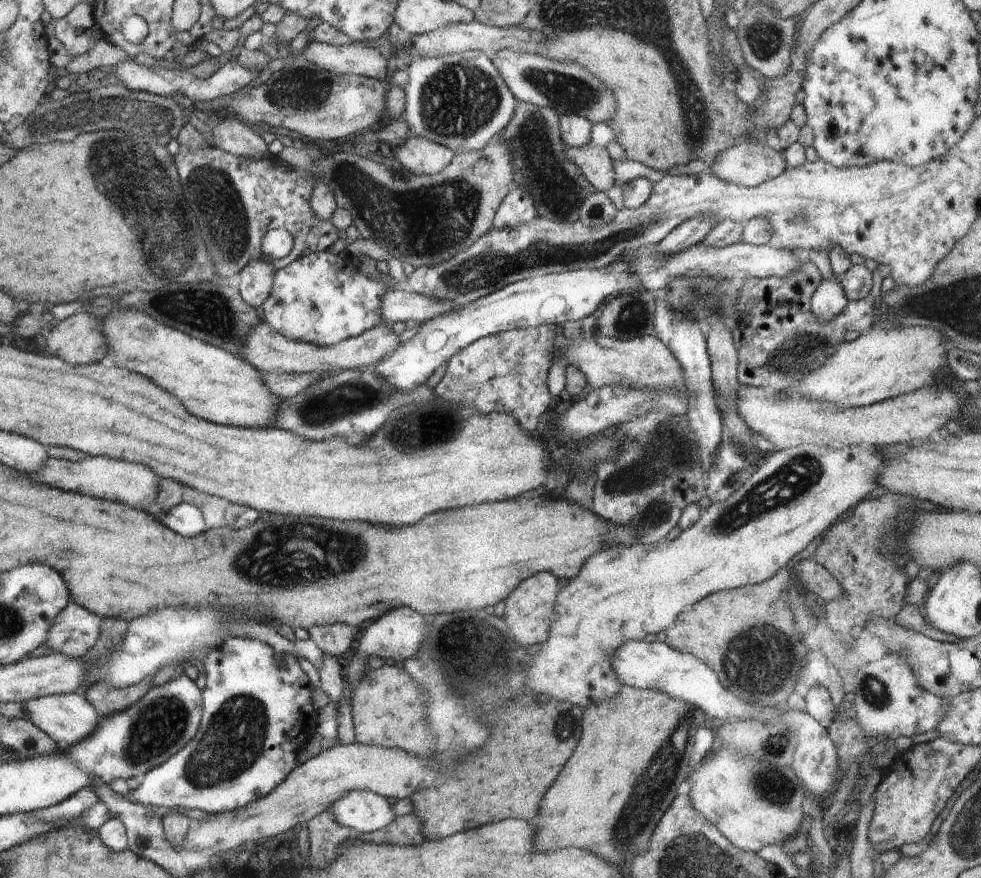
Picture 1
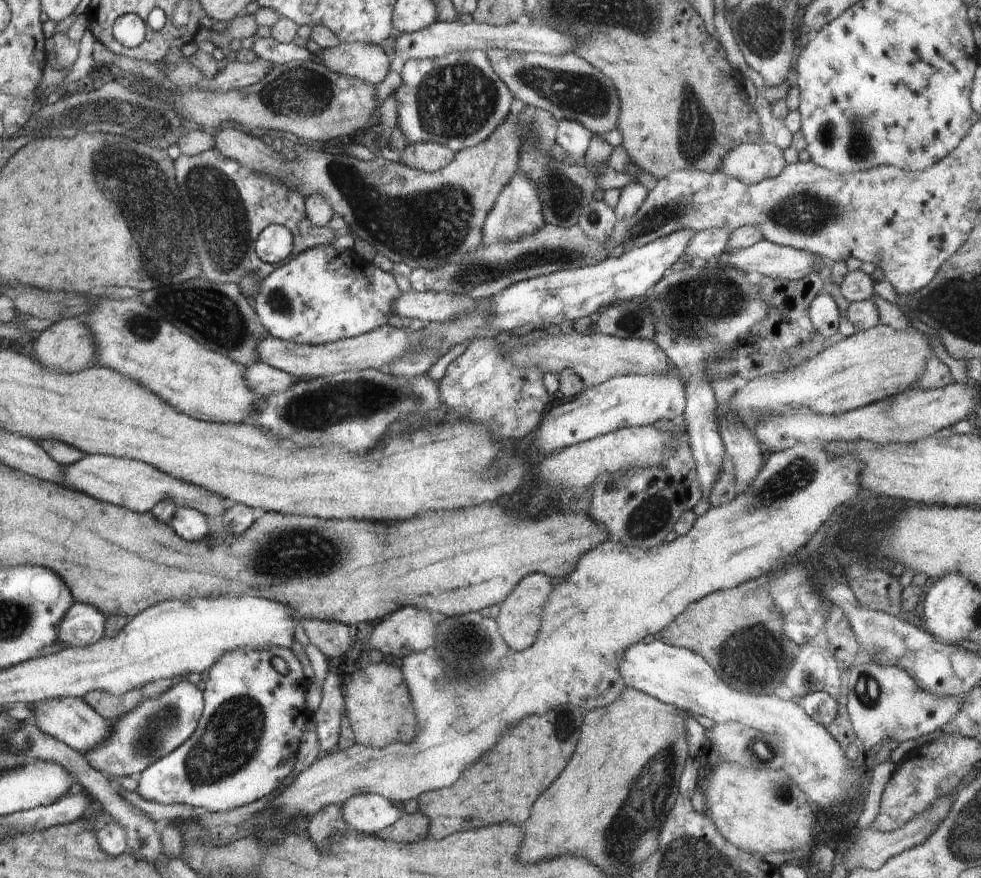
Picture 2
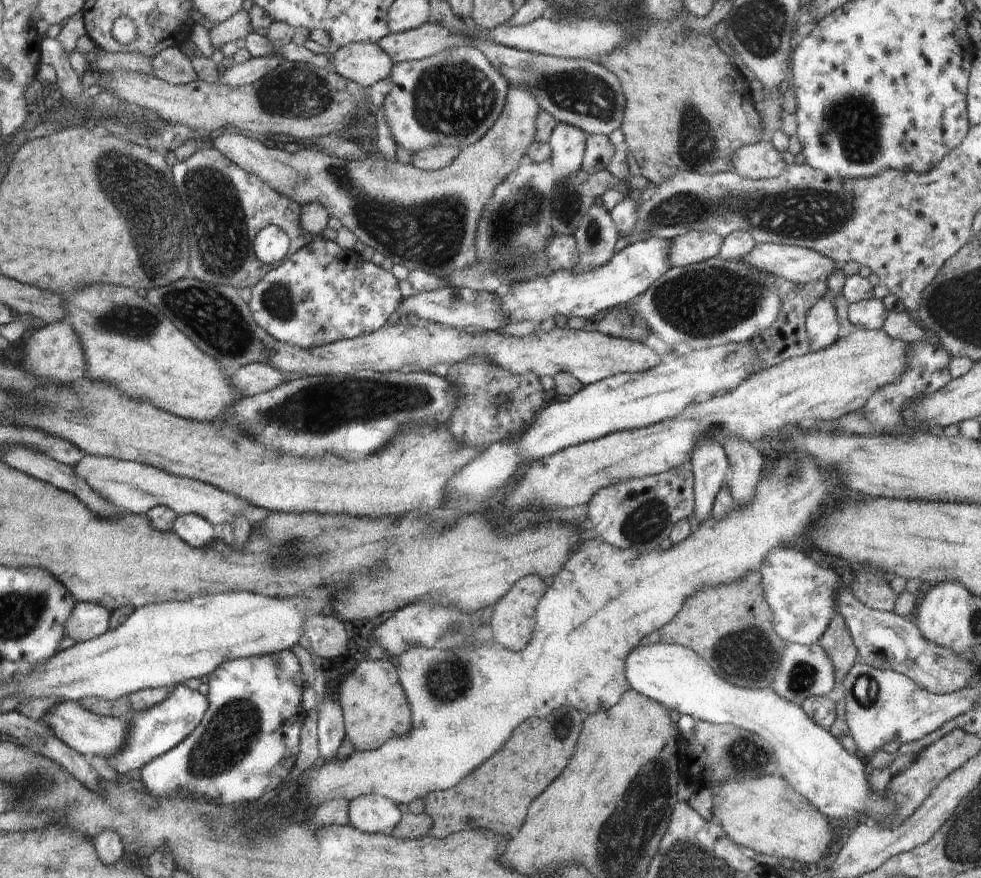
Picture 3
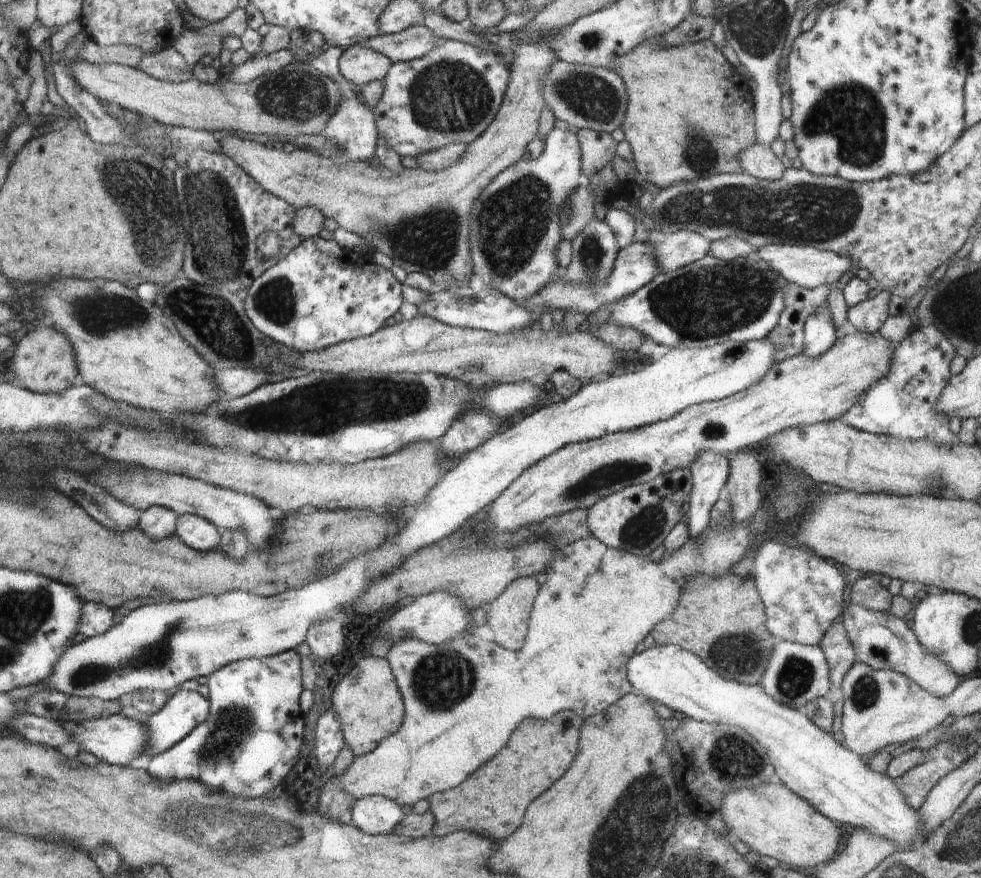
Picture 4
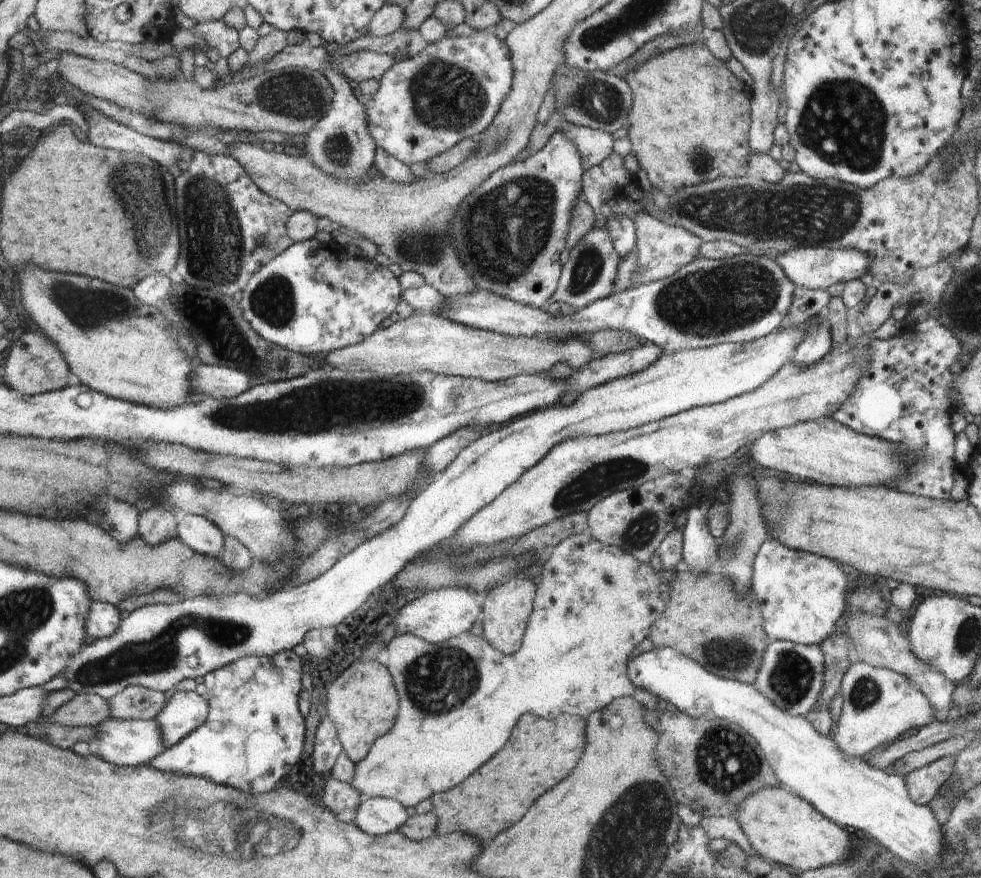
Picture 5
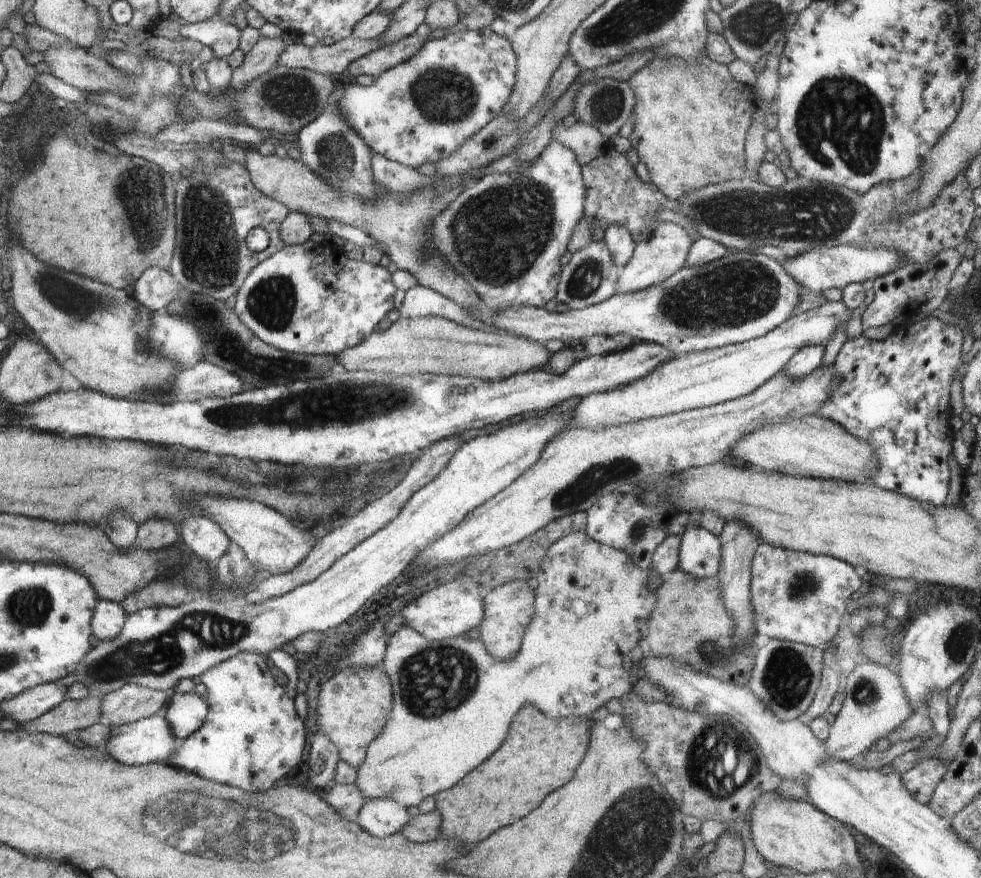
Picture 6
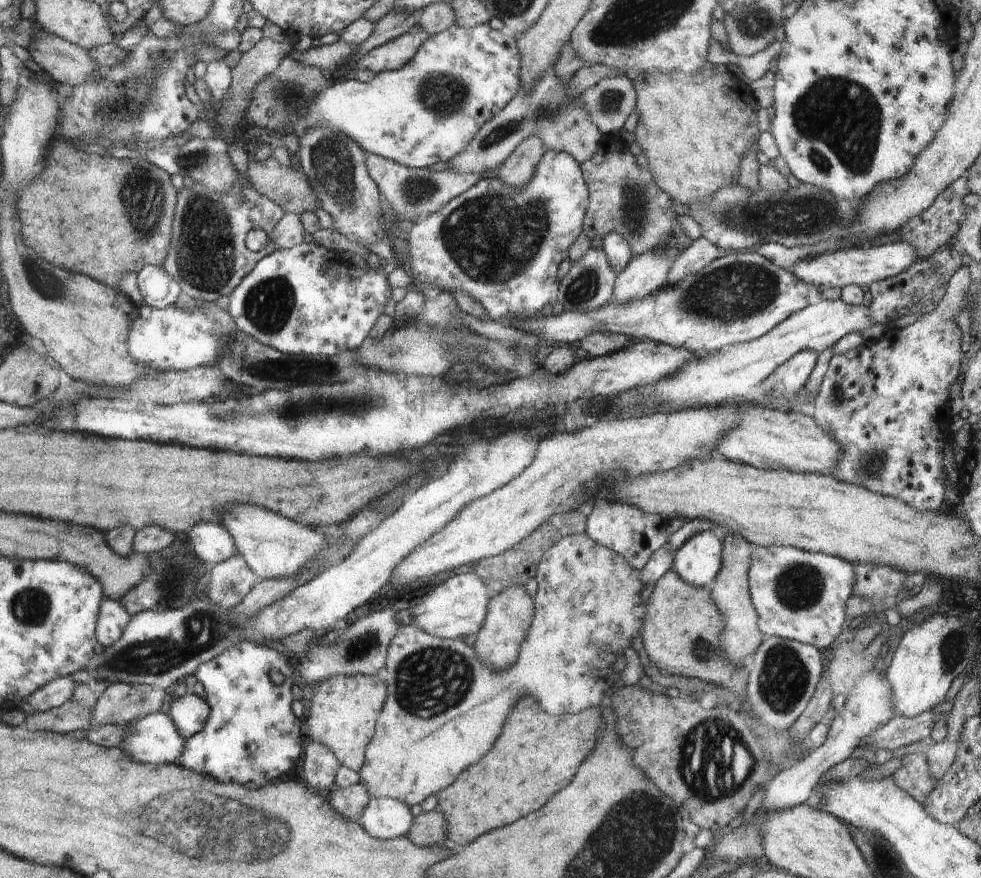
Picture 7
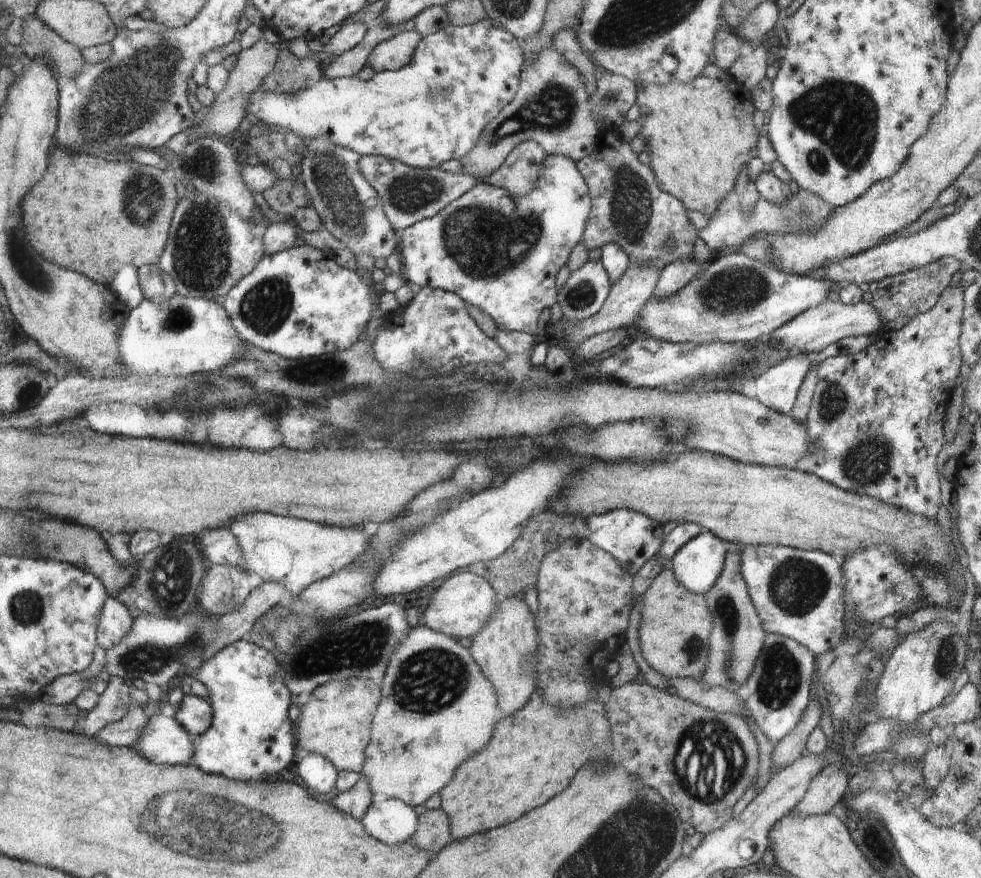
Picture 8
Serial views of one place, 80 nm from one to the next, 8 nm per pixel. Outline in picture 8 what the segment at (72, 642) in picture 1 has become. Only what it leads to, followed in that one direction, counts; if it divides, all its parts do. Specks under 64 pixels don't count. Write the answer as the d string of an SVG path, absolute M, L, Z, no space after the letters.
M107 598L99 620L98 639L104 650L118 645L134 626L134 616L118 598Z

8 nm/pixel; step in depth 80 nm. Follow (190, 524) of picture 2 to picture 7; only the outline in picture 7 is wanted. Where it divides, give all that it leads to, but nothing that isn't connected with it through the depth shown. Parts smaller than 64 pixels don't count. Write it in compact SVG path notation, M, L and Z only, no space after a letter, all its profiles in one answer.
M218 520L200 521L186 532L192 550L206 567L213 566L237 552L232 537Z

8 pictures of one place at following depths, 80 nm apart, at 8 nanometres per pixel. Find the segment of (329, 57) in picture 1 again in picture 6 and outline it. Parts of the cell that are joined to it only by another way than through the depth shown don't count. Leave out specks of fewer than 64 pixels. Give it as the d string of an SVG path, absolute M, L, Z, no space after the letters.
M416 31L408 37L401 38L399 41L384 45L371 53L365 54L356 60L353 60L348 65L348 72L354 76L351 81L354 82L356 76L360 74L366 74L366 76L373 76L374 78L379 77L382 73L386 73L393 66L399 65L401 62L408 61L415 56L416 53L422 48L424 40L416 34Z

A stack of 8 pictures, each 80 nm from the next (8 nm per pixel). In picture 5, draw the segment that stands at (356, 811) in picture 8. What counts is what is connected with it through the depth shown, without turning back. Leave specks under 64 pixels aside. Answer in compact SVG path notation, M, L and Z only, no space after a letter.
M332 777L321 796L323 806L330 808L344 822L352 822L354 811L363 798L347 783Z

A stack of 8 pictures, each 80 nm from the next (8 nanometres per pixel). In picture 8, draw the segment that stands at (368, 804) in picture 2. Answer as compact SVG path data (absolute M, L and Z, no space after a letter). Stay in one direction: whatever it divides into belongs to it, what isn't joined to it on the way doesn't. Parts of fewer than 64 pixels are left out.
M392 797L375 798L360 822L374 838L390 846L414 845L412 838L419 826L419 820L408 803Z

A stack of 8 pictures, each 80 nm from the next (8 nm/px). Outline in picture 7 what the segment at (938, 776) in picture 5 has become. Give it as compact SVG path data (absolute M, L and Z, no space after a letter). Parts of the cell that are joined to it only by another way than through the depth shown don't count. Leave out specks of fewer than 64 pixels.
M907 753L901 758L901 767L892 775L893 781L905 790L915 801L918 801L921 805L927 800L932 789L935 787L936 782L925 753Z

